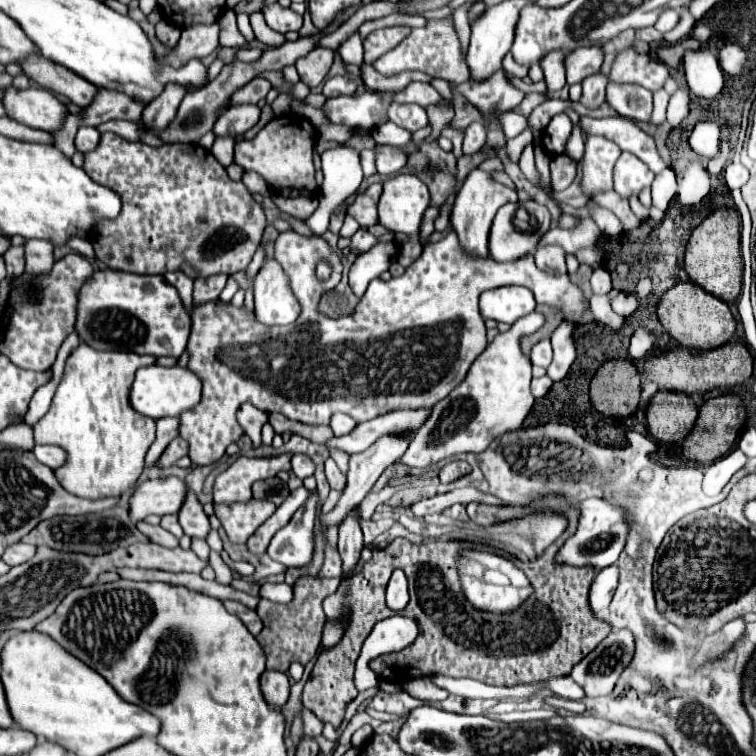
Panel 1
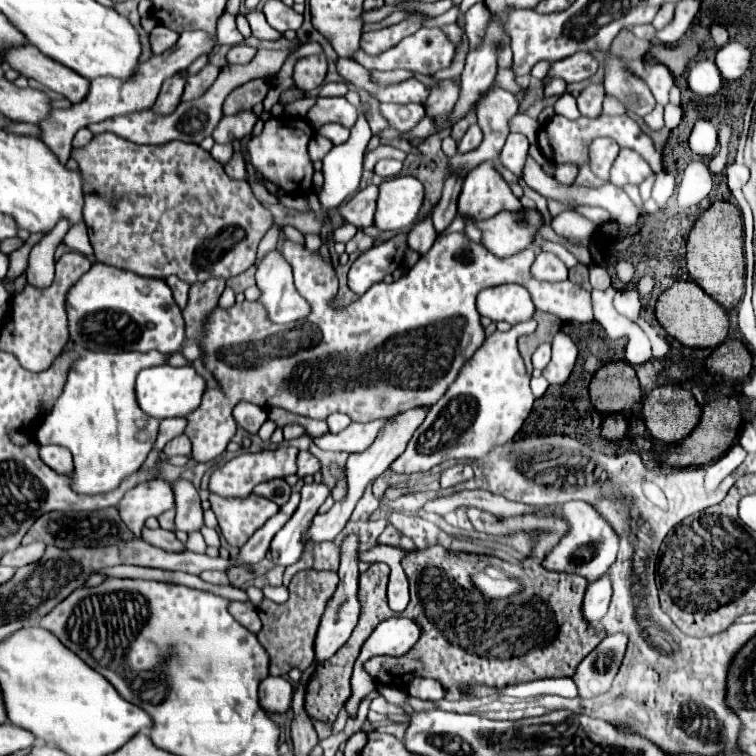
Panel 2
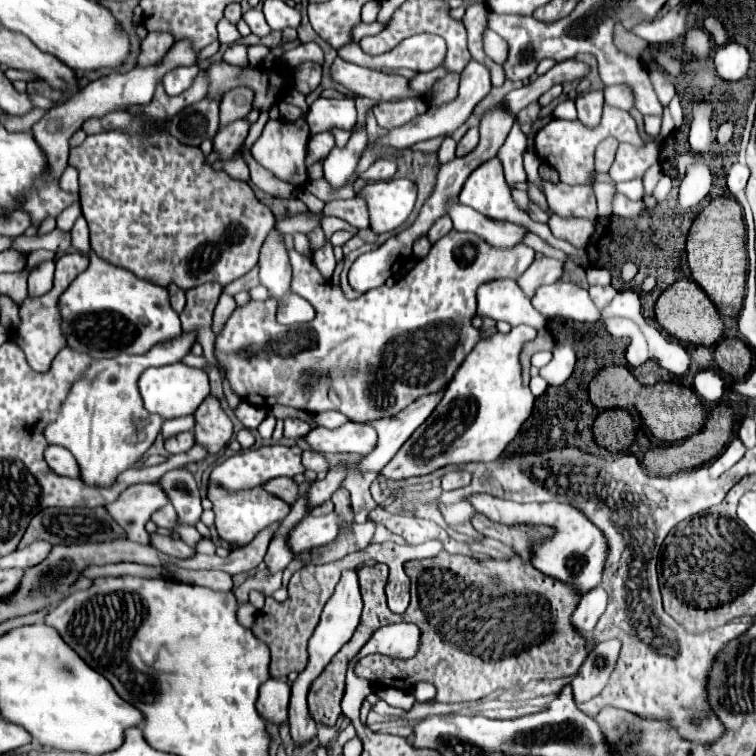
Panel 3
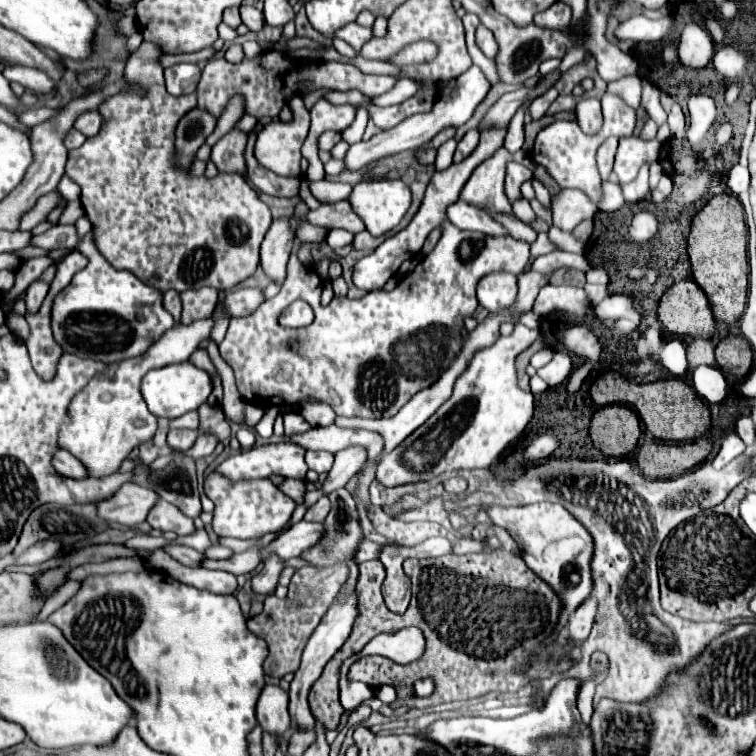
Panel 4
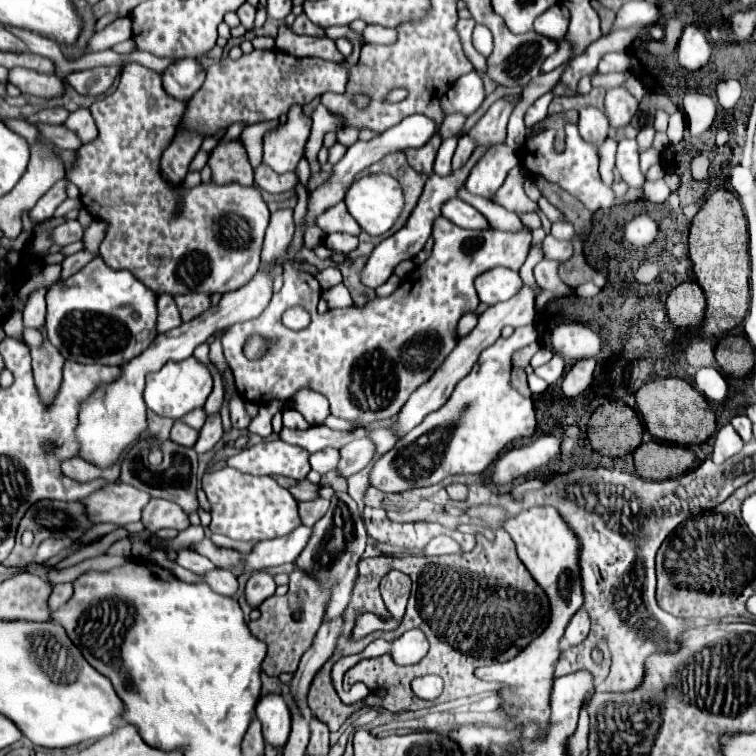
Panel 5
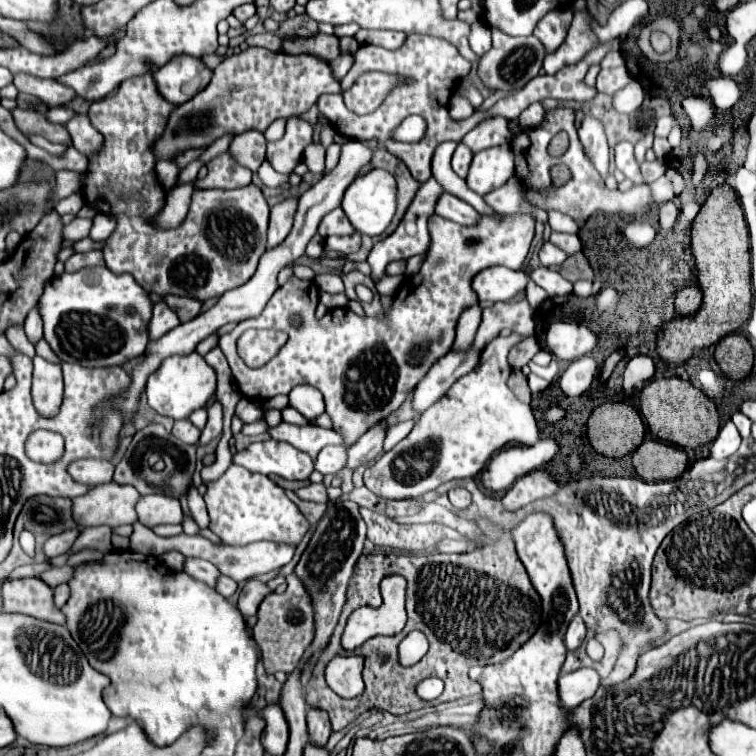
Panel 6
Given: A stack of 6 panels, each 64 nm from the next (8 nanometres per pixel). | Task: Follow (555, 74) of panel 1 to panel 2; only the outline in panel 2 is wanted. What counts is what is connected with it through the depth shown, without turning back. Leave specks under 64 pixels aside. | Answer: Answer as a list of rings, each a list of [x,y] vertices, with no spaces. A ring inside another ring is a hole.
[[[550,78],[544,86],[544,96],[560,96],[566,92],[566,82],[560,78]]]

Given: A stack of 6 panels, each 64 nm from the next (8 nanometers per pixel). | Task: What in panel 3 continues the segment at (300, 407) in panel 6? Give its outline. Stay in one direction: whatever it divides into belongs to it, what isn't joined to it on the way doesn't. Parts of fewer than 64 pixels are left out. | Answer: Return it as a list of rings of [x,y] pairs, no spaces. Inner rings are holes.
[[[322,412],[322,414],[316,414],[314,418],[316,418],[316,422],[318,422],[320,426],[330,428],[330,430],[340,428],[342,424],[348,422],[348,418],[346,418],[344,414],[340,414],[340,412]]]

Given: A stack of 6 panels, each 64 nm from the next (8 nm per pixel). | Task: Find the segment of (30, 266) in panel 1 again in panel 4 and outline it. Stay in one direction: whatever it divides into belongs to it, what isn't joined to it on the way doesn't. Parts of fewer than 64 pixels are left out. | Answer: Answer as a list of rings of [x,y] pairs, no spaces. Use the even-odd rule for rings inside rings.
[[[76,200],[76,202],[68,202],[68,206],[64,208],[64,212],[62,212],[62,216],[60,216],[60,222],[64,222],[64,224],[74,224],[80,216],[84,214],[84,210],[82,210],[82,204]],[[34,280],[28,290],[26,290],[26,306],[28,306],[28,312],[36,312],[36,308],[40,308],[44,296],[48,294],[50,290],[50,284],[44,282],[44,280]]]

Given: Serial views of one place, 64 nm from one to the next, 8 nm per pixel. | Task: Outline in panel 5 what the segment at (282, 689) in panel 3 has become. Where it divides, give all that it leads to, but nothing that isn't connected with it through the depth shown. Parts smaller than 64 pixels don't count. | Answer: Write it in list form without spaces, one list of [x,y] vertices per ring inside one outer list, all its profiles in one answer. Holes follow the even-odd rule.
[[[268,692],[256,706],[256,718],[262,722],[264,740],[276,748],[282,748],[288,740],[292,720],[286,700],[276,692]]]

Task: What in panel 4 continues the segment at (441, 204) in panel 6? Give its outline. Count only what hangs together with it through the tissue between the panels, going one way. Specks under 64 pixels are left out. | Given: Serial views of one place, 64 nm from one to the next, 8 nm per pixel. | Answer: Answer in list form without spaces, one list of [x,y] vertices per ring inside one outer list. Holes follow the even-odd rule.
[[[462,200],[454,202],[448,208],[448,220],[460,230],[474,230],[488,236],[510,236],[510,232],[506,232],[506,228],[498,220],[494,220],[484,210],[470,206]]]

